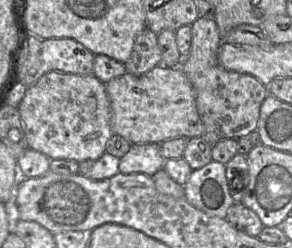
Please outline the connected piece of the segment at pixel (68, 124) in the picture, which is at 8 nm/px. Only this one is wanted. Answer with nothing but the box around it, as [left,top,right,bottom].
[18,71,114,163]

